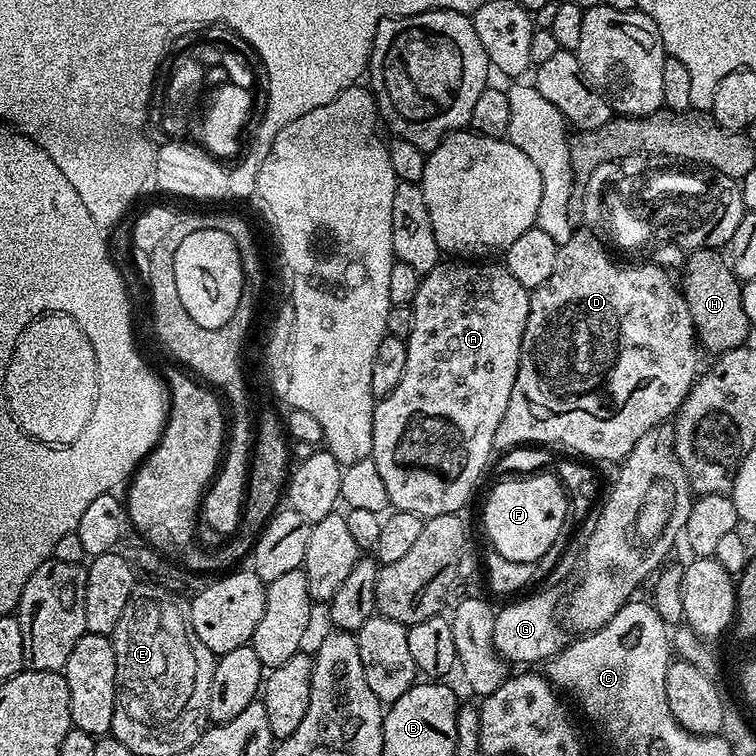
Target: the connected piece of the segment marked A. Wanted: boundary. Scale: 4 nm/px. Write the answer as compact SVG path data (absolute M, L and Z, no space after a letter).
M448 258L434 266L434 270L423 273L418 294L411 305L414 314L413 328L410 330L406 350L406 371L398 386L390 390L390 394L379 397L375 401L374 426L372 427L372 455L370 459L378 466L378 474L382 474L382 482L386 485L388 503L395 511L418 514L425 518L438 514L459 513L460 507L472 496L488 459L494 456L494 430L498 430L498 422L502 422L502 414L506 414L506 405L510 403L510 390L514 390L514 378L518 378L518 362L522 354L522 334L526 330L526 318L530 314L530 292L510 274L503 263L496 264L464 264L463 259Z

